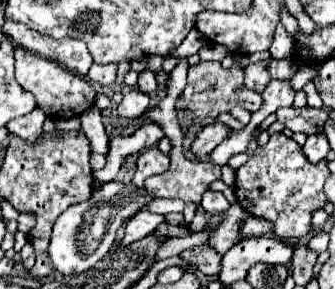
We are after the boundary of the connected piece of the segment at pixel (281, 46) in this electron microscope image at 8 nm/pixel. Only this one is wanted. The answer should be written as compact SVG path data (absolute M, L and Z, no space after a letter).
M279 24L279 28L275 30L275 40L273 40L269 52L271 52L271 58L275 58L275 60L293 58L293 54L295 54L295 40L287 36L283 24Z

